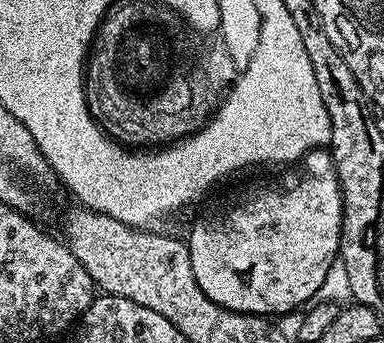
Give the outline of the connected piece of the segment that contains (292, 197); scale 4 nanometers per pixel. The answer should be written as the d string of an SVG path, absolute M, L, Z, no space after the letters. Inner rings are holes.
M315 149L302 156L300 160L302 171L290 172L286 169L279 179L274 179L271 183L266 183L263 187L254 187L239 203L234 203L231 207L226 207L223 211L210 211L207 215L202 215L194 223L194 228L190 231L188 246L190 248L190 260L192 261L192 273L196 277L196 285L212 301L216 301L222 307L230 311L242 311L245 315L261 315L263 317L275 317L282 315L285 311L290 311L293 307L298 307L301 303L309 304L315 298L317 290L327 276L328 267L332 261L340 255L342 246L342 190L338 187L338 175L334 171L334 160L330 158L330 152L326 149Z

